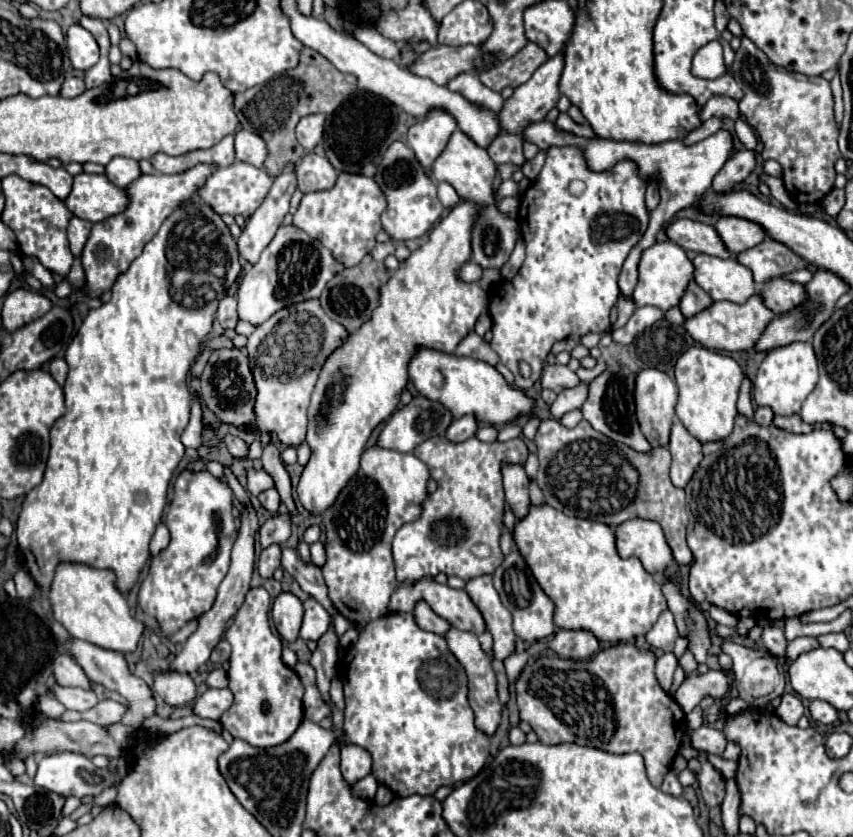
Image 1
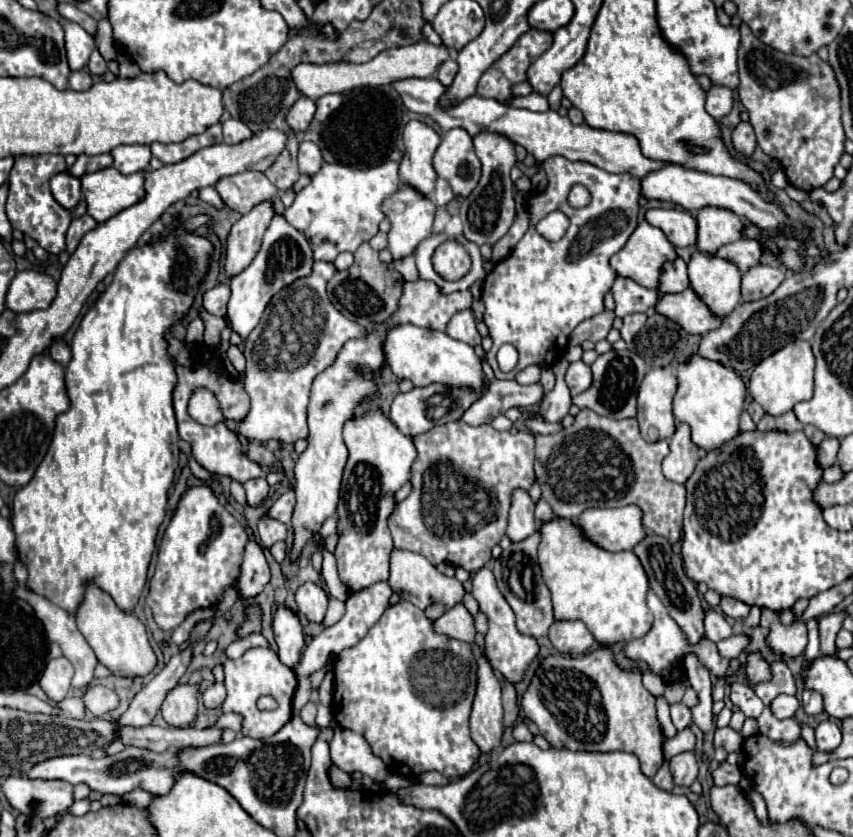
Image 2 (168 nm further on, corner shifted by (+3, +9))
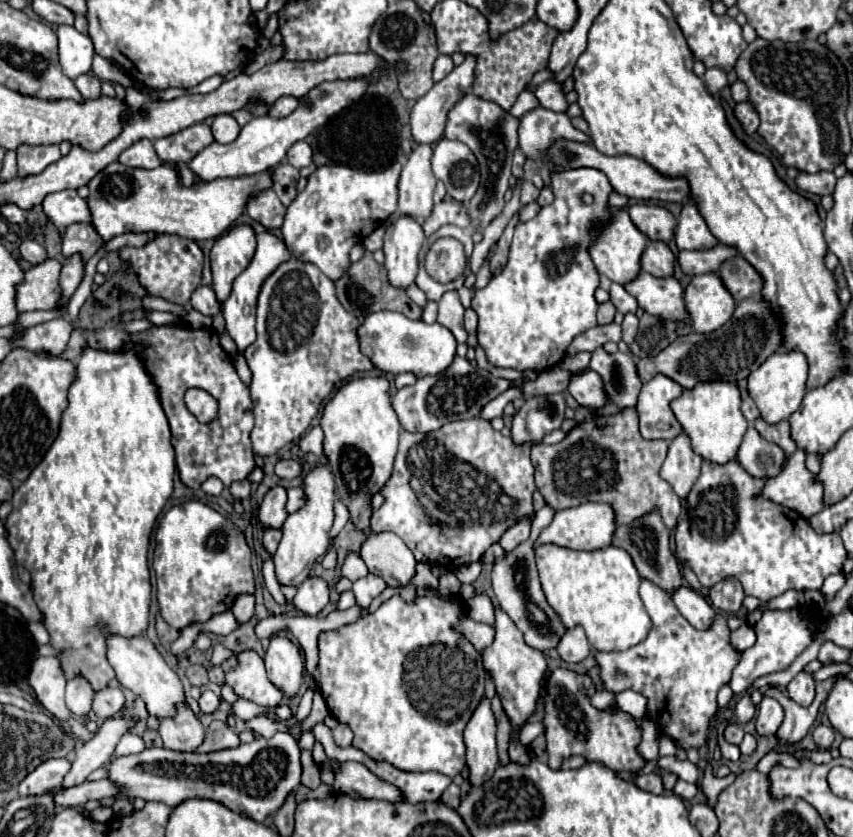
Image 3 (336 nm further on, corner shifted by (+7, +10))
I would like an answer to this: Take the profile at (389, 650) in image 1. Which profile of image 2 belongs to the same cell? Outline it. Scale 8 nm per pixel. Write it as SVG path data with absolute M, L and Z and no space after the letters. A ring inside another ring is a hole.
M403 600L389 606L359 644L335 656L333 672L333 718L339 726L359 732L373 748L373 754L385 762L389 772L407 778L421 776L429 770L437 770L445 778L461 778L471 772L481 754L469 736L469 712L477 688L477 660L471 652L471 644L435 634L433 622L423 610Z

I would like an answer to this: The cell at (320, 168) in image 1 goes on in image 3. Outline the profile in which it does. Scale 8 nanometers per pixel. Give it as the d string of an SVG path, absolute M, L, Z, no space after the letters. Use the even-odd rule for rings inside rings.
M297 141L289 151L287 151L287 163L291 163L293 167L301 169L301 167L309 167L313 163L311 159L311 147L305 141Z

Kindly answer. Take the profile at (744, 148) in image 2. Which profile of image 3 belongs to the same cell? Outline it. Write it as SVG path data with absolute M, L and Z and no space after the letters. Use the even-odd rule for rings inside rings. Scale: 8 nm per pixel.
M749 101L739 103L739 105L735 107L735 117L737 117L737 121L741 123L741 127L743 127L743 131L745 131L747 135L753 135L753 133L757 131L757 127L759 127L759 117L757 117L757 113L753 111L753 107L751 107Z

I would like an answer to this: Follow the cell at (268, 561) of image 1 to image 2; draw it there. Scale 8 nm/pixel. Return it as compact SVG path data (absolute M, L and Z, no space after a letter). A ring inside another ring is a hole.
M263 514L257 522L257 528L259 528L259 538L261 538L261 546L269 548L271 544L279 542L279 540L285 540L287 538L287 526L281 524L279 520L273 520L269 518L267 514Z

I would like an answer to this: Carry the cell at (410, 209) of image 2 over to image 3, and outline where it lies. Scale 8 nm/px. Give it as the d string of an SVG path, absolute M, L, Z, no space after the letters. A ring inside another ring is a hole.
M399 215L399 219L387 227L383 243L385 269L395 287L407 287L415 281L419 265L417 257L423 241L423 227L411 215Z

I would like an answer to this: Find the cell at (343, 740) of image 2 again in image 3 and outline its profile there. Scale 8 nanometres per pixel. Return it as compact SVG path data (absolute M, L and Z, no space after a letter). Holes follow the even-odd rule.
M339 723L335 729L333 729L333 739L339 747L349 747L351 741L353 741L353 731L349 729L349 725L343 725Z

